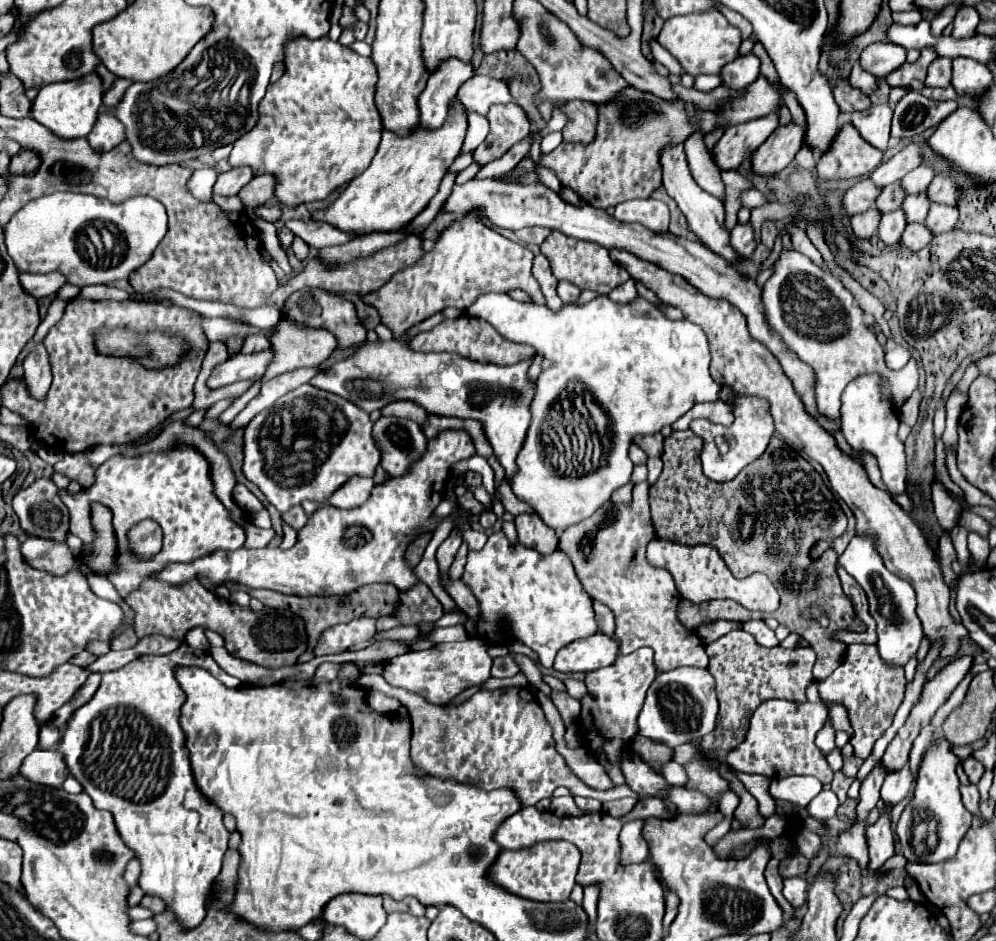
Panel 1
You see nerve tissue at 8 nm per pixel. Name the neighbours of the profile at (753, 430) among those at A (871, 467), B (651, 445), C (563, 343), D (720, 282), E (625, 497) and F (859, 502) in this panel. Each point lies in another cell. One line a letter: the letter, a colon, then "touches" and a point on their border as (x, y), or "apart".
A: apart
B: apart
C: touches (720, 391)
D: apart
E: apart
F: touches (757, 397)

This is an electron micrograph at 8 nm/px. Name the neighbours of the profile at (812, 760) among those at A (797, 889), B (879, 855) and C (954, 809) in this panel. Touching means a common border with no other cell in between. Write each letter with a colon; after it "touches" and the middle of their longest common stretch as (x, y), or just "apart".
A: apart
B: apart
C: apart

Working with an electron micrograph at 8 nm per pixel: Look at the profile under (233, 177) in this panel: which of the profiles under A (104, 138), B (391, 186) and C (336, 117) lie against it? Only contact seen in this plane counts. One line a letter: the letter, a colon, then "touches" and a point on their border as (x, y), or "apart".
A: apart
B: apart
C: touches (248, 166)

